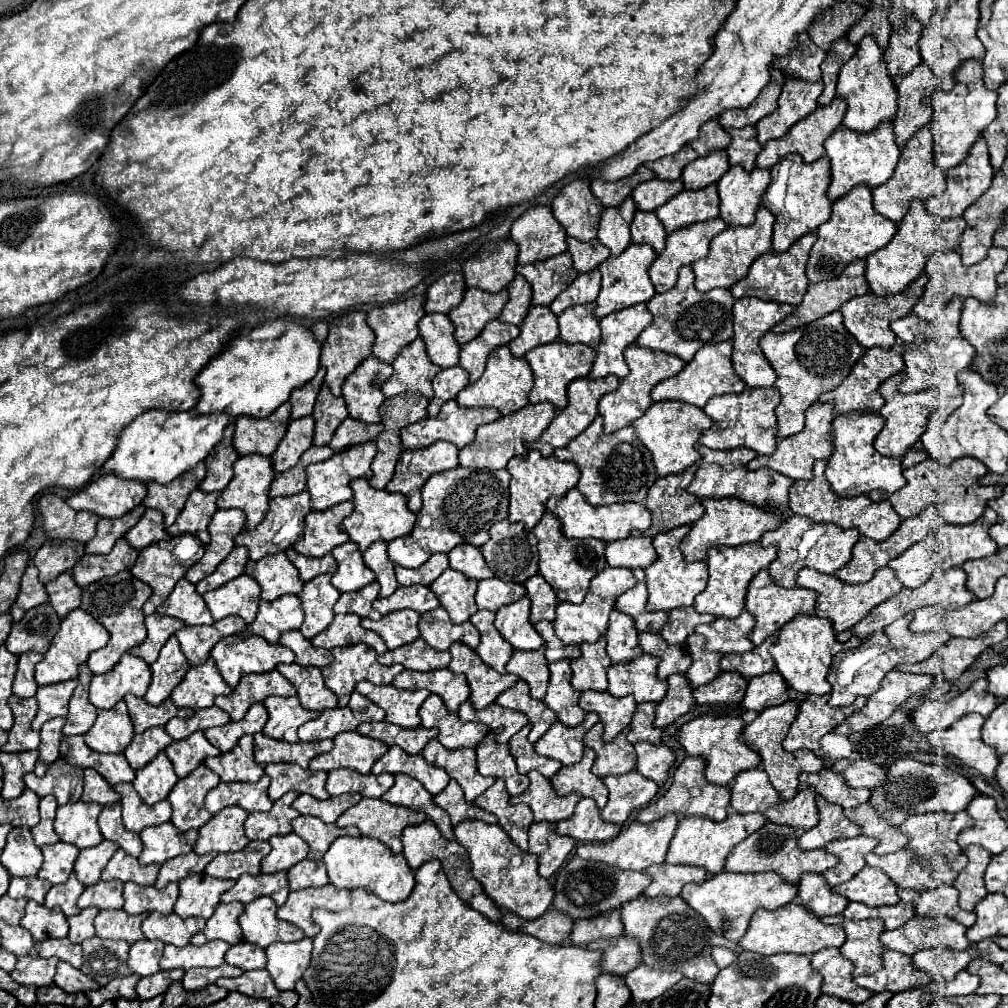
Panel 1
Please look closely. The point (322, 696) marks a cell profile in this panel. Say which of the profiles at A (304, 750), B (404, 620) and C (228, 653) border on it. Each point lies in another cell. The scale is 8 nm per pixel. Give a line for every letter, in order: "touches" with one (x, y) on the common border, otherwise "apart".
A: apart
B: apart
C: touches (284, 663)

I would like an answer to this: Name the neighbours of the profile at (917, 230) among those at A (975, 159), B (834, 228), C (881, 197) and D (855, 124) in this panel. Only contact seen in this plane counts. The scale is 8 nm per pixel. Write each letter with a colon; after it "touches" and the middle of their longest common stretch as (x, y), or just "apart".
A: touches (937, 215)
B: touches (885, 245)
C: touches (908, 208)
D: apart

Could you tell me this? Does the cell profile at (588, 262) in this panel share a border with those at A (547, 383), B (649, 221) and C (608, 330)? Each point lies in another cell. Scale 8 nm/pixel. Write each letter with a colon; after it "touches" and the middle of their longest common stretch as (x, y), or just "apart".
A: apart
B: apart
C: apart

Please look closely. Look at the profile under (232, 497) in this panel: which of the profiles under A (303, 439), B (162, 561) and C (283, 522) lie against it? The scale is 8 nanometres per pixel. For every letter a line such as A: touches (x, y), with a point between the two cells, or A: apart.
A: touches (272, 464)
B: apart
C: touches (263, 517)

